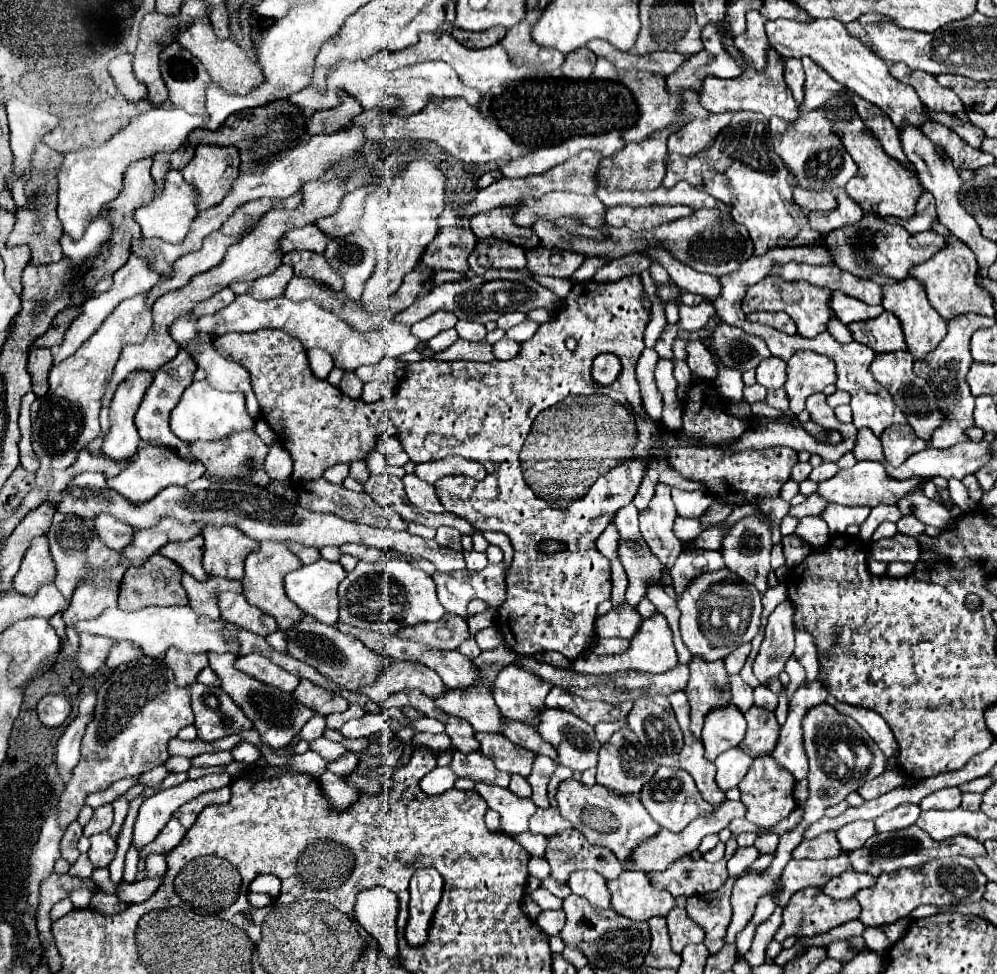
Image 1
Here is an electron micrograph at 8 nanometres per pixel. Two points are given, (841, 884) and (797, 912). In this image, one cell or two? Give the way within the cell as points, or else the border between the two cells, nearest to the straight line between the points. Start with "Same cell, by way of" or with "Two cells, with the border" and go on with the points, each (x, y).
Two cells, with the border (821, 888), (821, 890), (826, 895), (832, 897), (832, 899), (842, 900), (855, 898)

